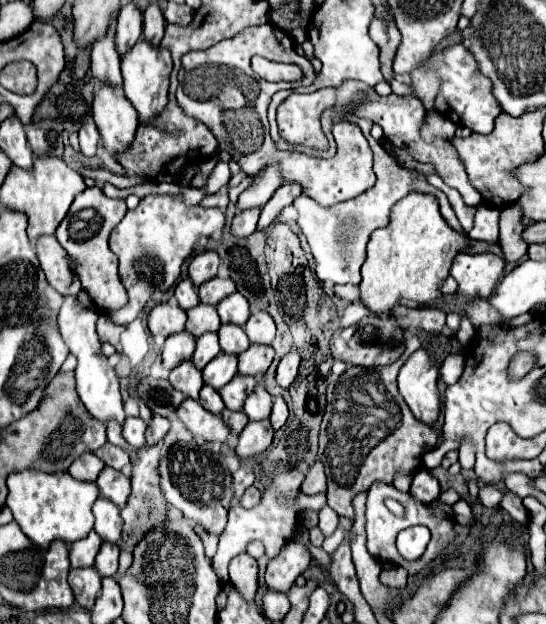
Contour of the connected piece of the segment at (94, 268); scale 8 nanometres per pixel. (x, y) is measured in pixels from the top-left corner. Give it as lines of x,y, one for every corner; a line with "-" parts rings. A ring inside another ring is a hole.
93,186
73,200
67,216
55,232
59,244
75,262
75,274
81,280
83,290
91,296
95,310
101,314
109,314
127,304
127,290
117,276
117,256
107,246
111,230
121,222
125,212
127,206
123,198
107,198
99,186

